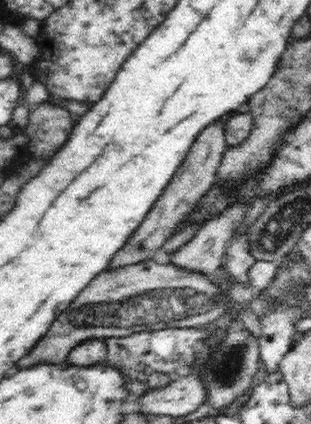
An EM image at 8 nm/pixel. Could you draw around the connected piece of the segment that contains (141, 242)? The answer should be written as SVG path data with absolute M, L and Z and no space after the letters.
M219 118L215 123L208 125L198 136L193 146L187 153L181 166L175 171L174 179L167 185L166 190L162 191L159 200L154 203L150 214L141 222L139 228L130 235L128 241L121 247L119 252L114 254L110 265L105 269L114 270L143 261L151 260L155 254L162 249L167 239L175 232L175 227L186 219L187 213L195 208L199 199L211 190L217 181L219 163L222 161L223 154L228 145L226 140L226 125L223 119Z

